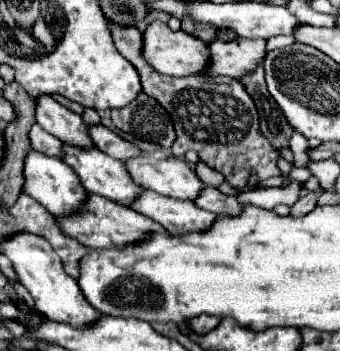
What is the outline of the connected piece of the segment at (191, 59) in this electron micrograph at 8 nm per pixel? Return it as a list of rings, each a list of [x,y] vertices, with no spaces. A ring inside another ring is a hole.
[[[153,21],[147,25],[143,31],[143,49],[141,49],[145,61],[159,73],[173,75],[173,77],[187,77],[187,75],[197,75],[205,69],[209,61],[209,49],[207,43],[201,43],[201,39],[195,39],[193,35],[185,31],[171,31],[167,23],[163,21]]]

